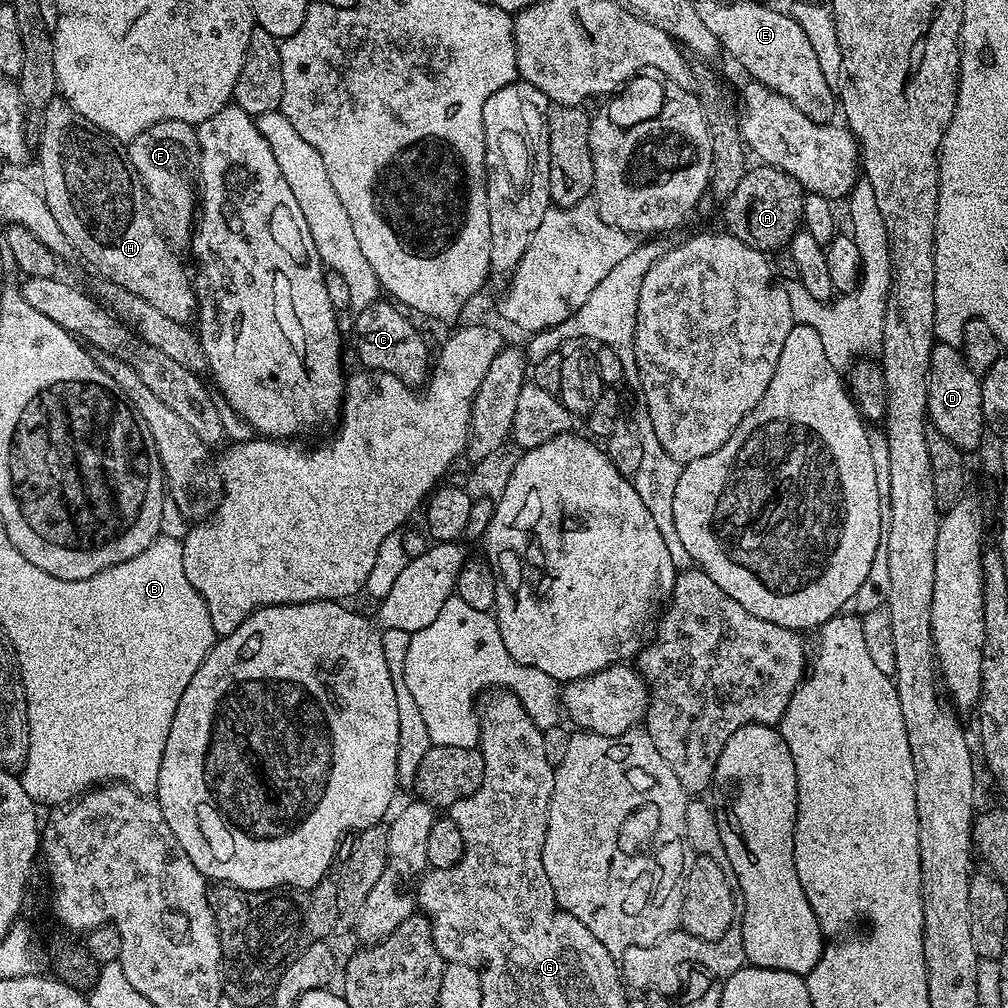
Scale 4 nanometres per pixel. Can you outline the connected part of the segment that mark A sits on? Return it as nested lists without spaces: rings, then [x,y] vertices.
[[[767,166],[755,167],[749,167],[745,171],[734,194],[730,194],[730,198],[723,201],[723,227],[727,235],[738,238],[738,242],[759,252],[772,254],[775,248],[787,249],[793,234],[801,227],[806,193],[797,180],[790,178],[790,174]]]

